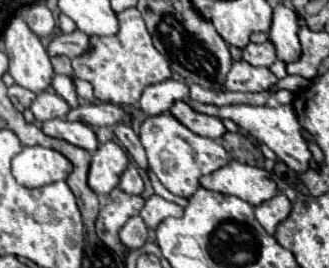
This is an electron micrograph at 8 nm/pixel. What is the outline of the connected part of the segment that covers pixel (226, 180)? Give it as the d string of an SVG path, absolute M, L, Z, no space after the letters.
M231 161L227 167L207 177L201 177L201 185L217 193L235 195L251 203L253 207L263 201L269 201L277 193L277 185L265 169L243 165L237 161Z

